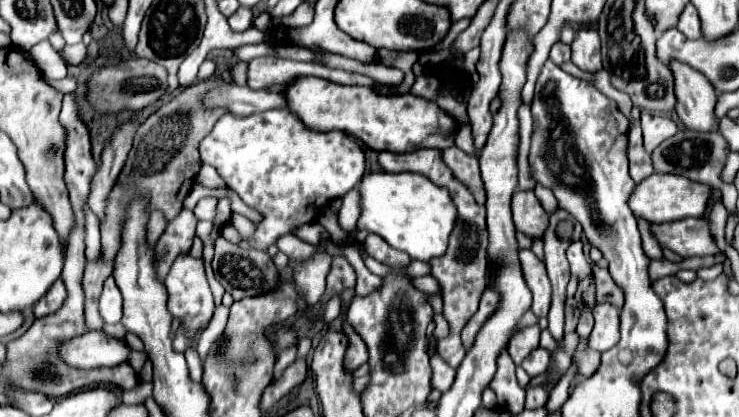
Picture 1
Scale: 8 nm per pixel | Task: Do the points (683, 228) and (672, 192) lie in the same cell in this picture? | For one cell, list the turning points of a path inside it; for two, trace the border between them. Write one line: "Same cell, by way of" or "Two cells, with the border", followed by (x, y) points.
Two cells, with the border (651, 224), (671, 223), (672, 221), (677, 221), (678, 219), (685, 219), (688, 217), (705, 218)

